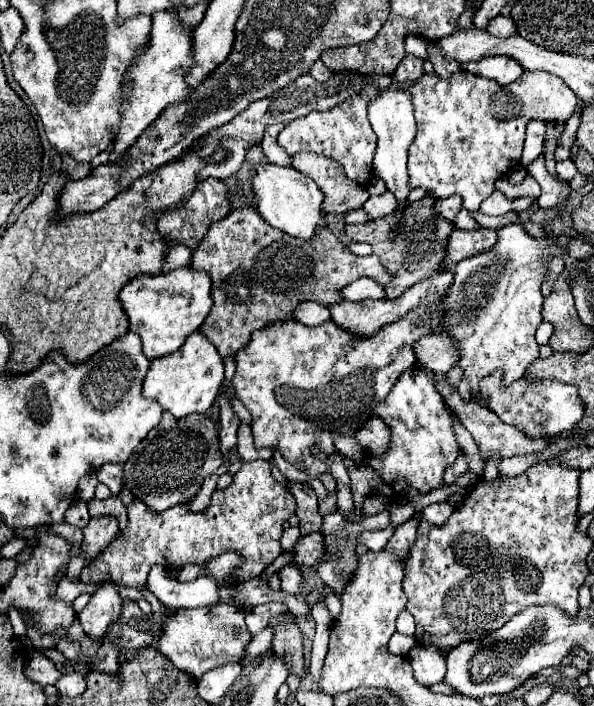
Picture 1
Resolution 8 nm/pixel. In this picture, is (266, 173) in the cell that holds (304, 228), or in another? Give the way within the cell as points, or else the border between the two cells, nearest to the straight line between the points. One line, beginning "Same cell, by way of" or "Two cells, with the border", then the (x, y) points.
Same cell, by way of (283, 199)

